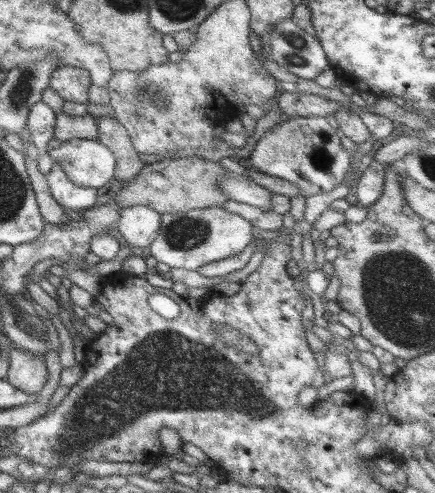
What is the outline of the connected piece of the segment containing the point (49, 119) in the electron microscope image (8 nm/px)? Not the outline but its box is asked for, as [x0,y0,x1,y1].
[26,100,57,149]

